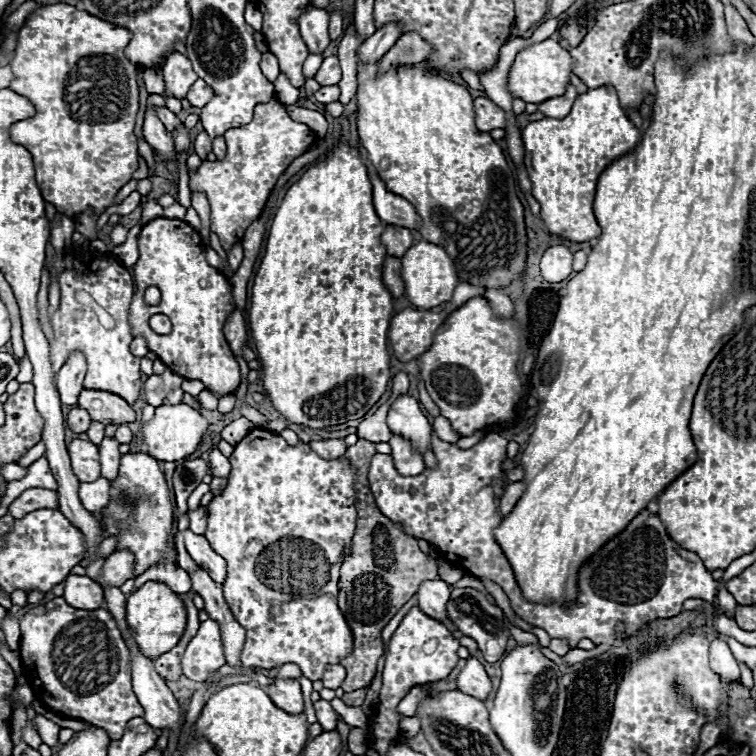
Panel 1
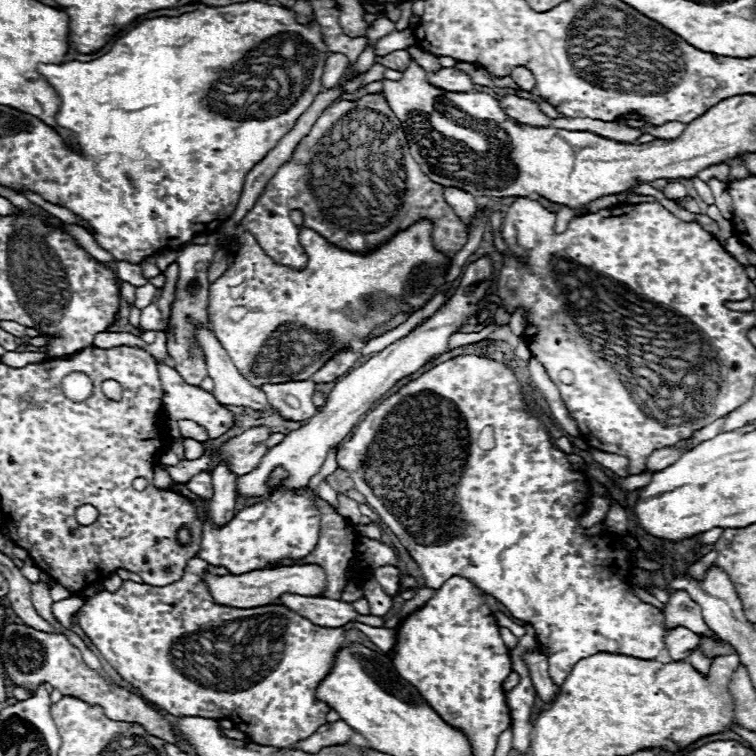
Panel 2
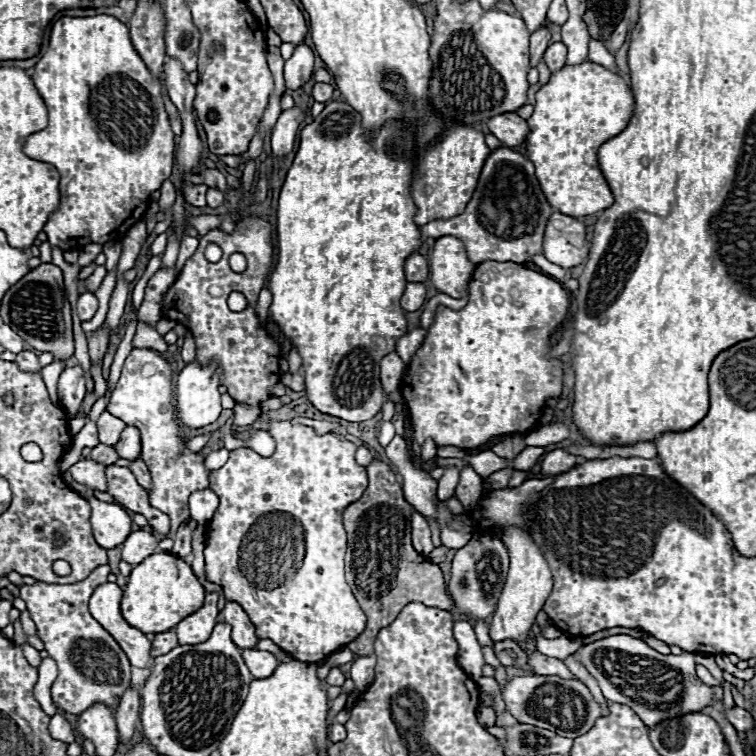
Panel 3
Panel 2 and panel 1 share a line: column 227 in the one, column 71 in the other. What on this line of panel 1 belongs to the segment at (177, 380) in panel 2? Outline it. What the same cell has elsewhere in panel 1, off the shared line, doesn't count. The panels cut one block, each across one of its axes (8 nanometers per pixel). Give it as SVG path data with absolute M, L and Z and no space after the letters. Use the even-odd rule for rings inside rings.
M72 408L72 410L68 412L68 416L66 416L66 426L68 426L72 432L76 432L76 434L86 432L88 426L90 426L90 416L88 416L88 412L82 410L82 408Z

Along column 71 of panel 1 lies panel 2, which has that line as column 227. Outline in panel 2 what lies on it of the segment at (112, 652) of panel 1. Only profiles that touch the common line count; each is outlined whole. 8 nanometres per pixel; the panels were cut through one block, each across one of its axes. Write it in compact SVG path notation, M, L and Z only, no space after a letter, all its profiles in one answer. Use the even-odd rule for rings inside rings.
M194 556L186 566L184 576L174 584L148 586L128 580L118 592L102 592L84 602L78 610L78 624L104 660L126 682L138 688L148 702L168 714L204 716L214 720L228 718L234 722L236 730L244 732L250 742L260 746L290 748L292 744L310 738L326 722L326 712L330 710L328 704L316 698L316 688L330 674L338 650L346 646L344 630L316 626L308 622L308 618L280 604L258 608L222 606L214 602L202 580L208 570L208 562Z

